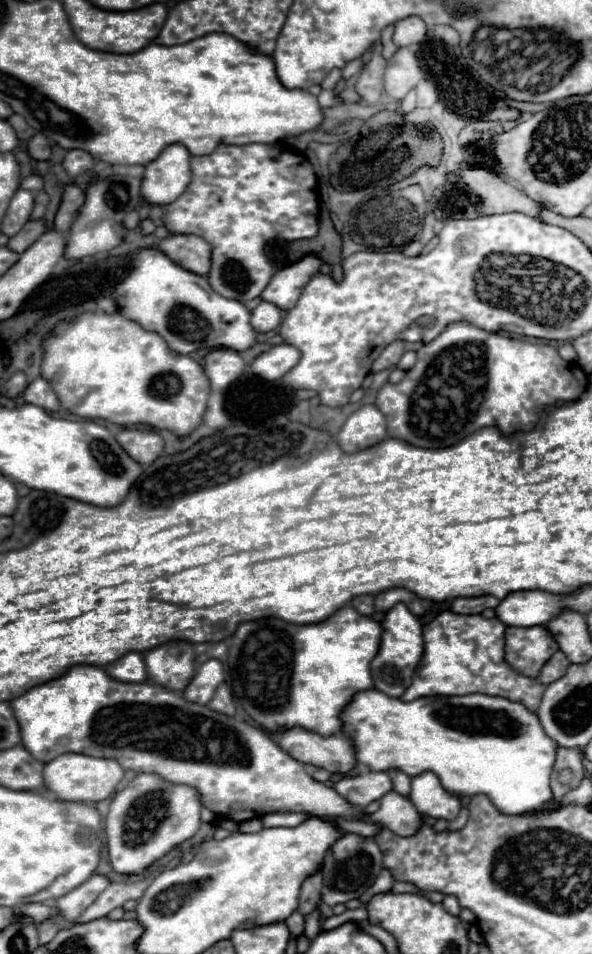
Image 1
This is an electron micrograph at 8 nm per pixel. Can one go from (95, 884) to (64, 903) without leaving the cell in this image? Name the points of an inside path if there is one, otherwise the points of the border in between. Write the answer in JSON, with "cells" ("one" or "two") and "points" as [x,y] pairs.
{"cells":"one","points":[[80,894]]}

